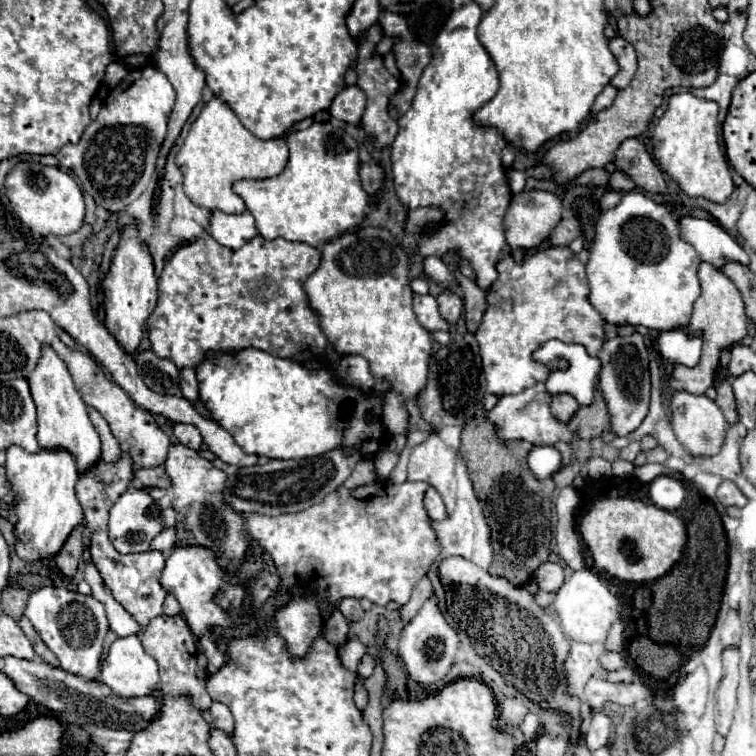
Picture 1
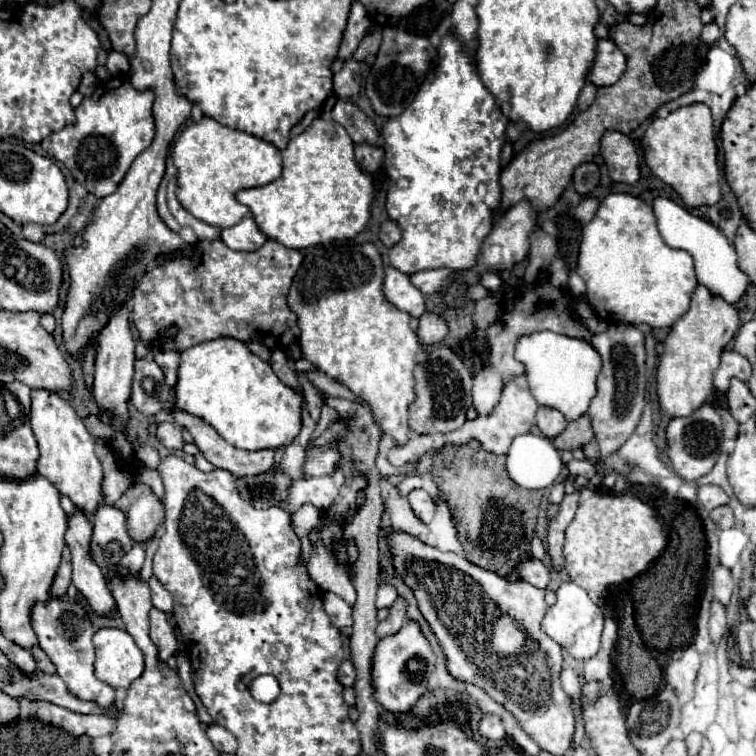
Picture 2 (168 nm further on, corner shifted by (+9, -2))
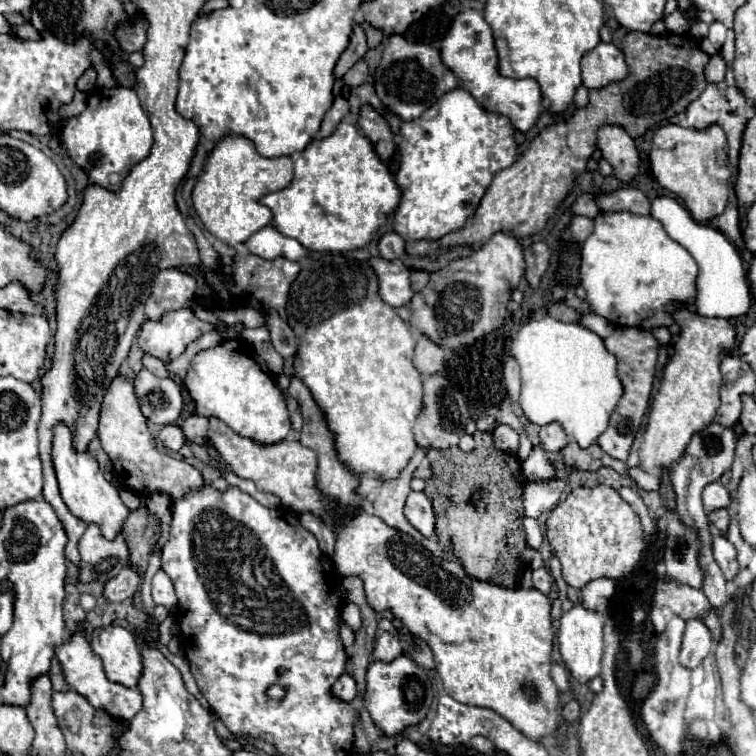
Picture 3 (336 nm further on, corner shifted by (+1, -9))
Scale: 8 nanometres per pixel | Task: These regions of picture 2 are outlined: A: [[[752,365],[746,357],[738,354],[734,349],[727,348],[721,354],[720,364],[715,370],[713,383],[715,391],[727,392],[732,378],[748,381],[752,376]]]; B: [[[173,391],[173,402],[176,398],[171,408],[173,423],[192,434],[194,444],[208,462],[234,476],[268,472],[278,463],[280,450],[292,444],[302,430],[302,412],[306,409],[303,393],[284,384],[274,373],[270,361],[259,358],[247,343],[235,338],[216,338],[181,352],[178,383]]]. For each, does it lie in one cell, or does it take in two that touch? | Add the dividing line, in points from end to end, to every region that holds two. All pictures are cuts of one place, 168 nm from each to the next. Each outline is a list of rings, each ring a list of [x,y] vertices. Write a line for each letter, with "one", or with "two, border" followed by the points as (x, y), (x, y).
A: one
B: two, border (173, 407), (201, 417), (235, 447), (248, 450), (267, 448), (277, 448), (279, 450)

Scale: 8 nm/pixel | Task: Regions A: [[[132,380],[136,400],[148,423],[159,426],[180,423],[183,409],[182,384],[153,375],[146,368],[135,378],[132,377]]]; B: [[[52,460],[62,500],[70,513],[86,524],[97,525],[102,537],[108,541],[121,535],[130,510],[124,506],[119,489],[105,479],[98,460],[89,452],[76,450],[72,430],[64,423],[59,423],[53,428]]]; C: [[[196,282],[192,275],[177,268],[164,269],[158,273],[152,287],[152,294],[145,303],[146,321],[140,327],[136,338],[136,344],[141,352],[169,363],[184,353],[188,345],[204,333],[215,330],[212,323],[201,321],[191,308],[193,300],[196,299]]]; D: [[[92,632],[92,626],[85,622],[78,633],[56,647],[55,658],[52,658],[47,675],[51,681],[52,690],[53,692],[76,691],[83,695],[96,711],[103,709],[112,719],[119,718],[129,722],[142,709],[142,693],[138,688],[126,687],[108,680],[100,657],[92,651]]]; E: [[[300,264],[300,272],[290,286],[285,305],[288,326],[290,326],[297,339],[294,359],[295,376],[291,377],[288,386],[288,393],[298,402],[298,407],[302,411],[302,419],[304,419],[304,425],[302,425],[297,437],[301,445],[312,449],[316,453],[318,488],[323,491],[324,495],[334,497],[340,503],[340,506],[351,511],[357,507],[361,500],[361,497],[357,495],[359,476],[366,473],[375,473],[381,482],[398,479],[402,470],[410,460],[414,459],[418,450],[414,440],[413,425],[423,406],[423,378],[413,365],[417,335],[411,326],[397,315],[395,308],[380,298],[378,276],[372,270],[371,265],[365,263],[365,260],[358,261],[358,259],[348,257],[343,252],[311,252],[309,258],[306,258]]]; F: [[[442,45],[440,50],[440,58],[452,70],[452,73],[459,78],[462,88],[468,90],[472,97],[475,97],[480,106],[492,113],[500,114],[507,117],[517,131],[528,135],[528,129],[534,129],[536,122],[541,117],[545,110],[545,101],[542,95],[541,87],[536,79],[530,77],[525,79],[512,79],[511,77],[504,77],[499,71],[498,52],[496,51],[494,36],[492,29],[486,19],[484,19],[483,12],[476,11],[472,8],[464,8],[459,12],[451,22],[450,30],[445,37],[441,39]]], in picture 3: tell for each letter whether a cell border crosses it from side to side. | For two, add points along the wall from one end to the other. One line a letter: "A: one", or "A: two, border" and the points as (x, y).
A: one
B: one
C: two, border (190, 308), (175, 308), (167, 310), (158, 318), (146, 318)
D: two, border (55, 658), (59, 660), (64, 680), (71, 689)
E: two, border (295, 375), (322, 411), (323, 419), (333, 436), (337, 458), (358, 476)
F: one

